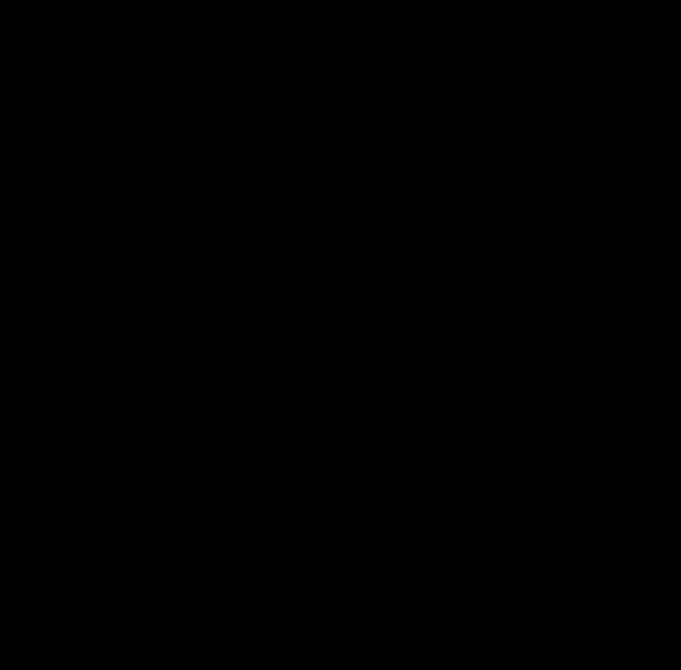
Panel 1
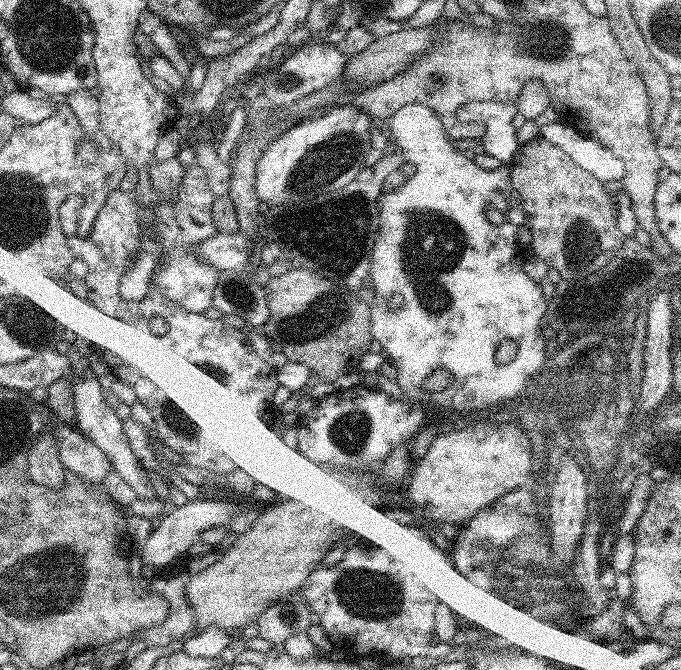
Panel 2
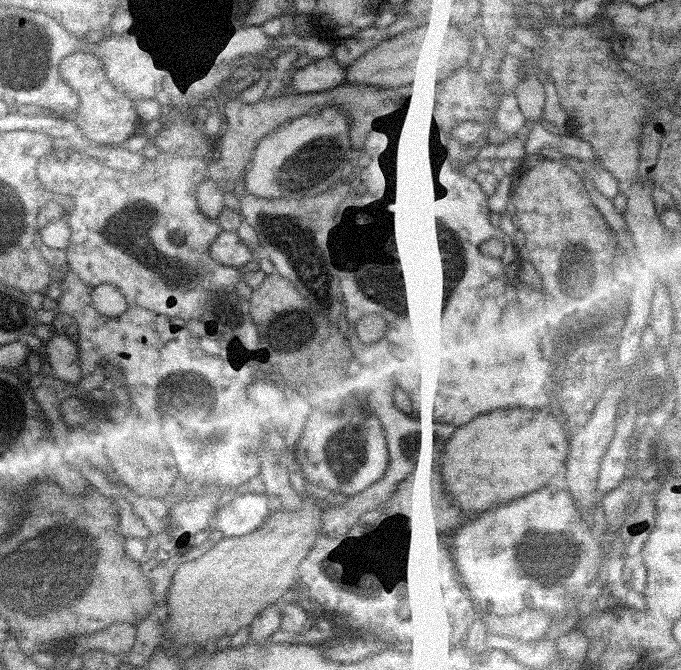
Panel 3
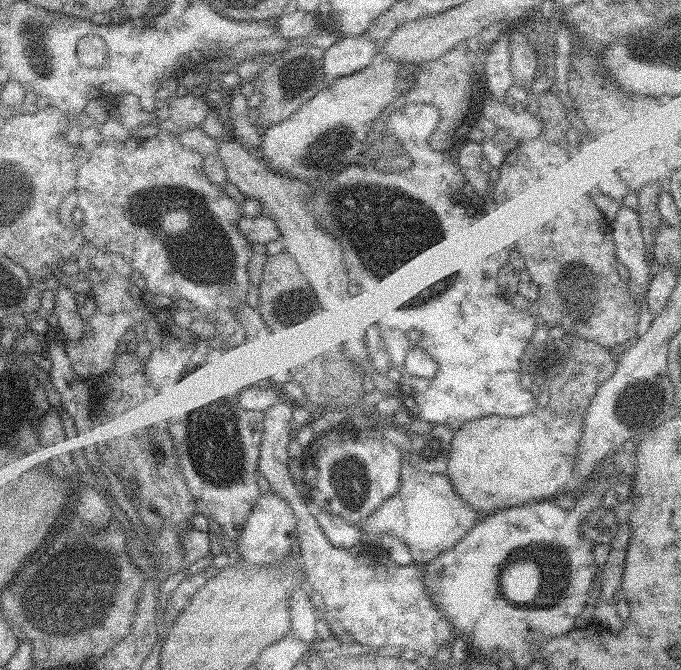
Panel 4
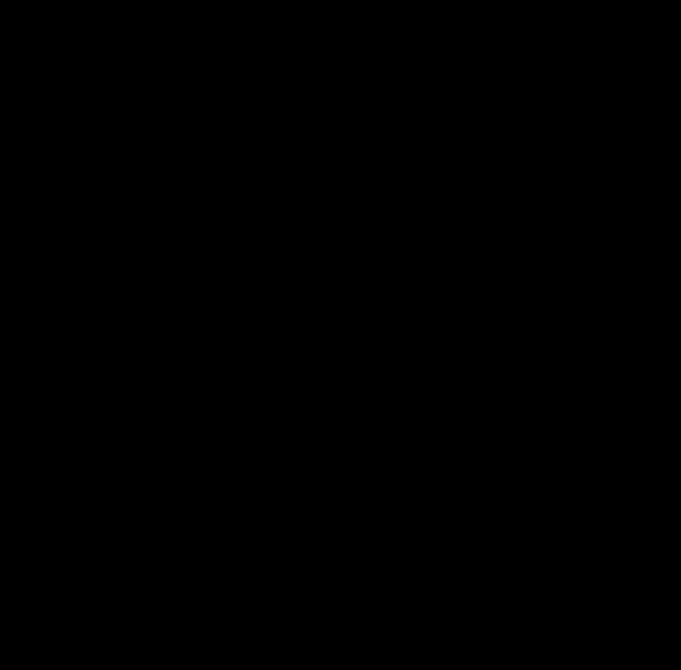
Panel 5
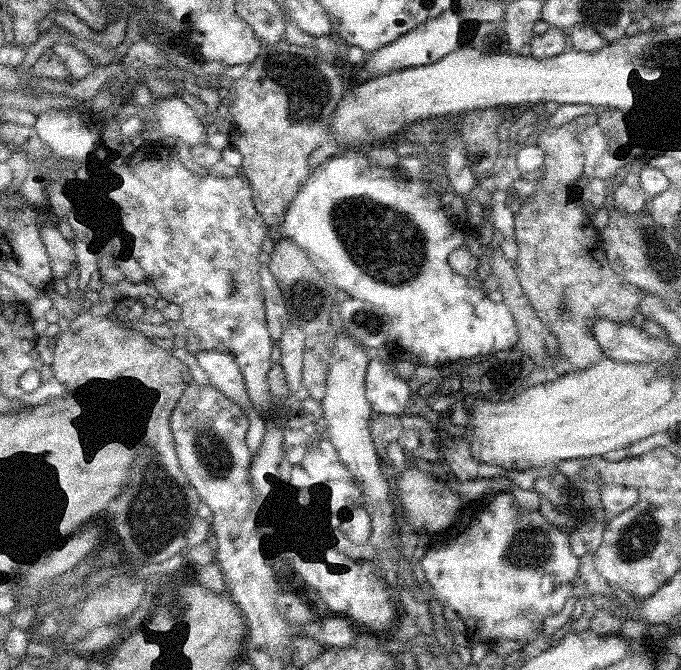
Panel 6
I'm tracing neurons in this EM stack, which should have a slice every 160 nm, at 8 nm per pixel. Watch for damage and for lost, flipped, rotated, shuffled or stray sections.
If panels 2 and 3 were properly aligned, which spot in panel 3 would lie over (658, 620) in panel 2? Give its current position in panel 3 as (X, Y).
(678, 629)

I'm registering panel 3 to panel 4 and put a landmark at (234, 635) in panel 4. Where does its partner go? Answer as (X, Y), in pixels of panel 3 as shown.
(215, 615)

